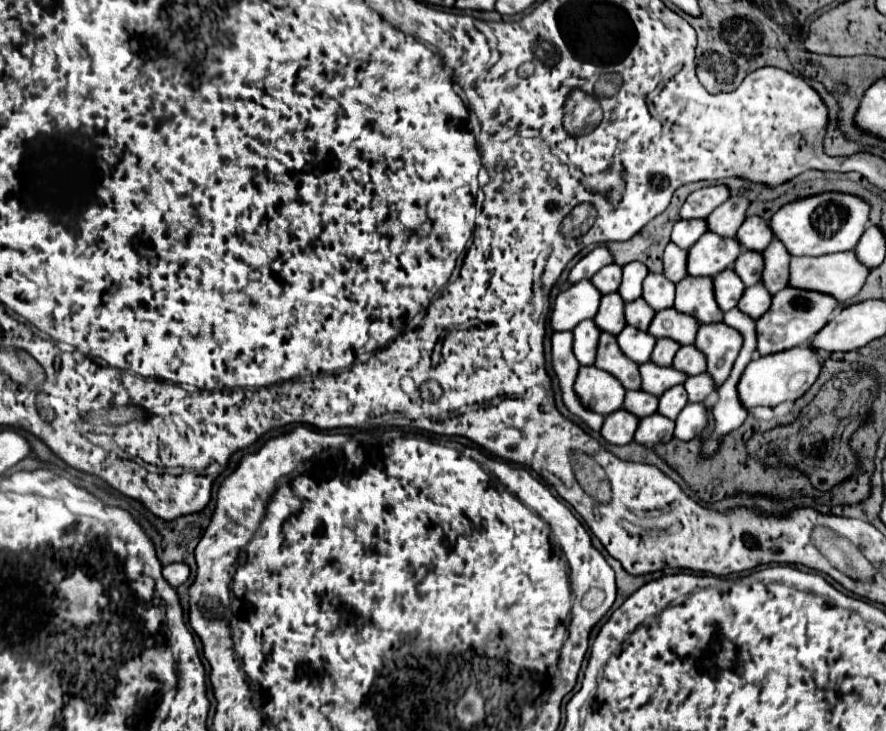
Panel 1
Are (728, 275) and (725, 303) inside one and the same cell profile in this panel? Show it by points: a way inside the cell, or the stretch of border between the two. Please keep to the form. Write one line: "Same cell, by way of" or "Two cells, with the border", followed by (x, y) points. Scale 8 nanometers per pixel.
Same cell, by way of (721, 289)

